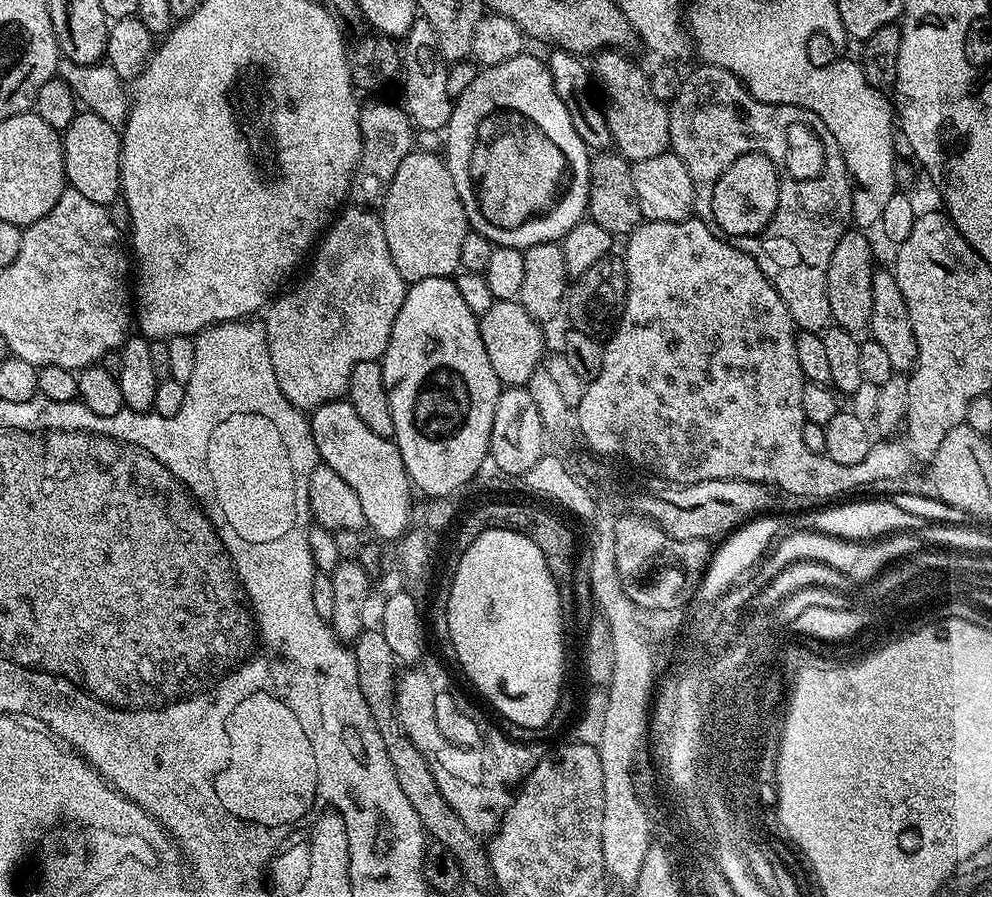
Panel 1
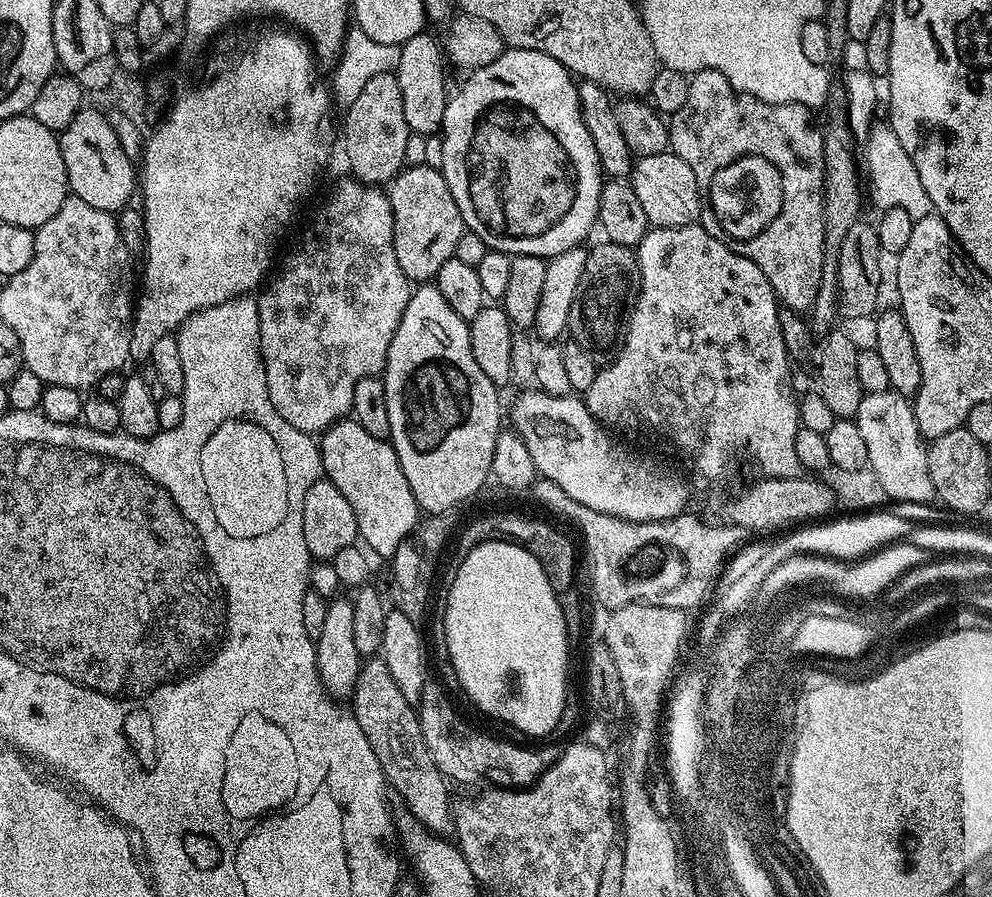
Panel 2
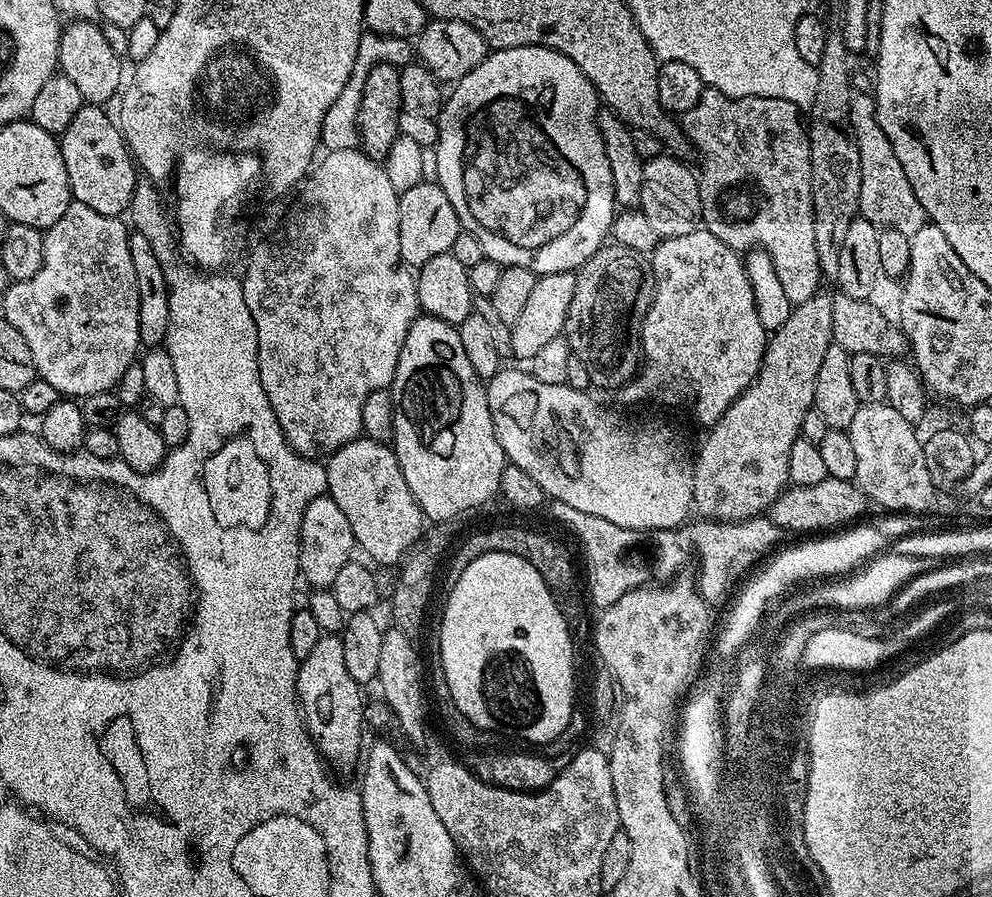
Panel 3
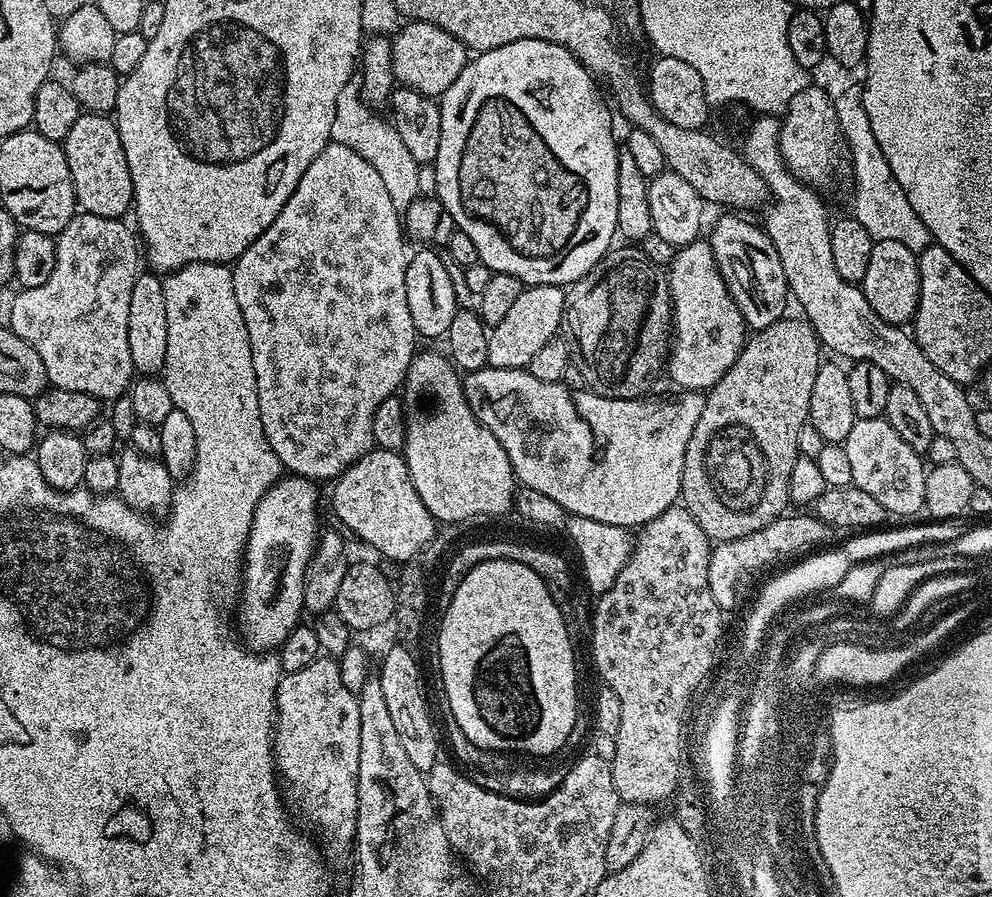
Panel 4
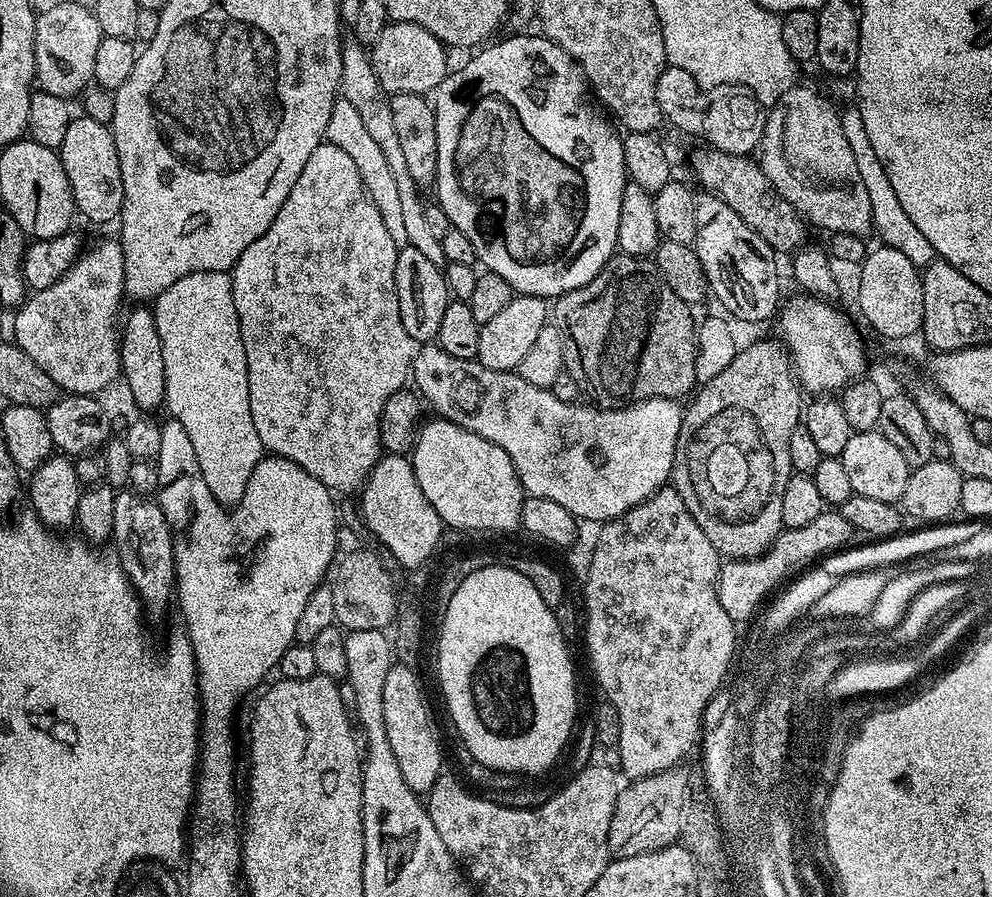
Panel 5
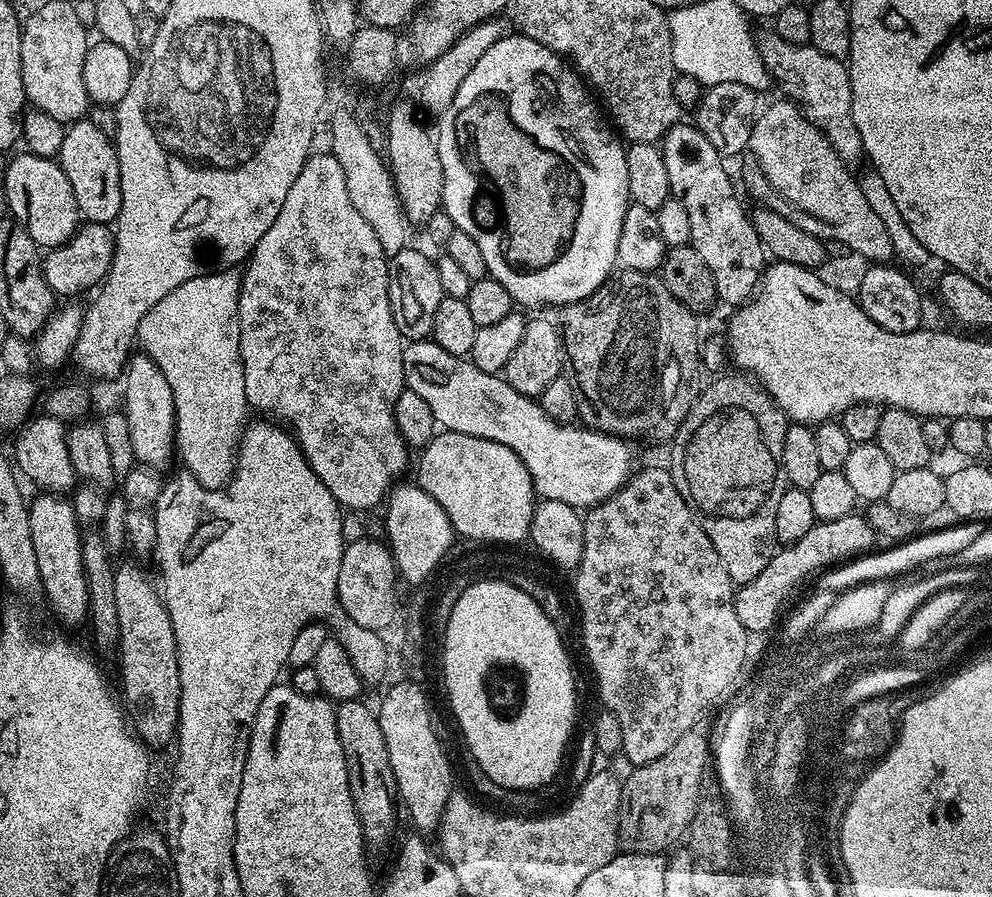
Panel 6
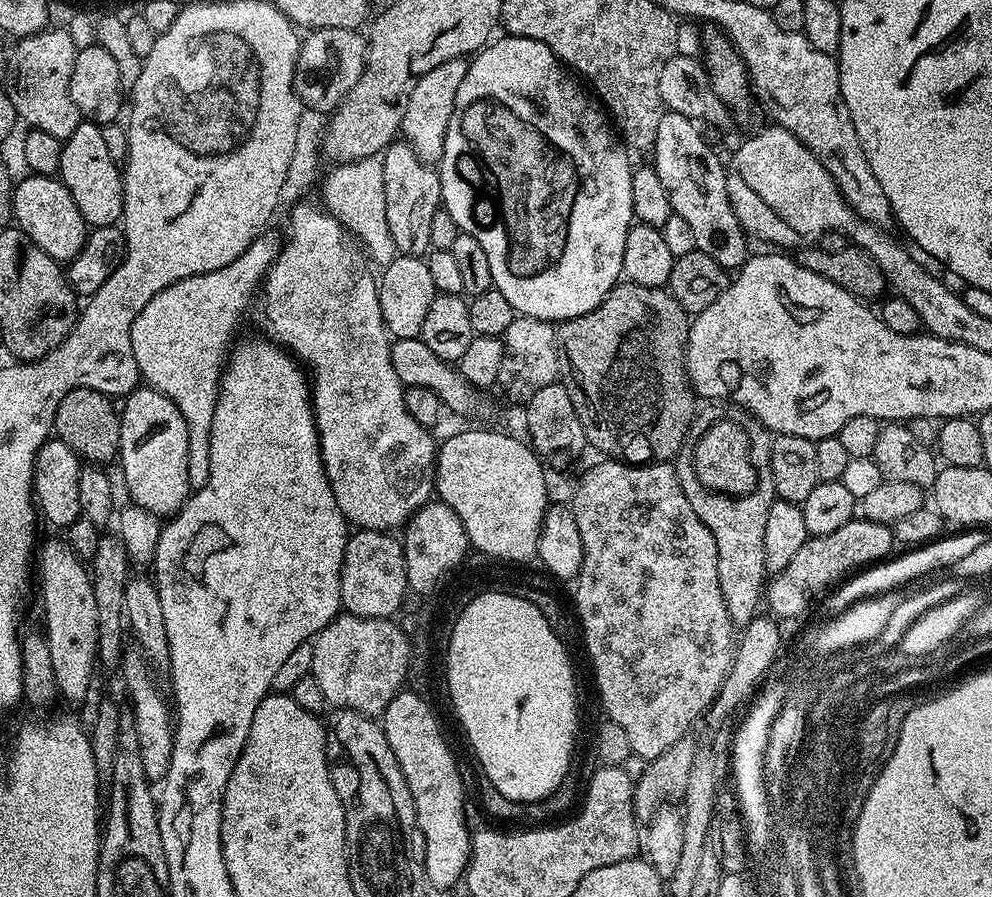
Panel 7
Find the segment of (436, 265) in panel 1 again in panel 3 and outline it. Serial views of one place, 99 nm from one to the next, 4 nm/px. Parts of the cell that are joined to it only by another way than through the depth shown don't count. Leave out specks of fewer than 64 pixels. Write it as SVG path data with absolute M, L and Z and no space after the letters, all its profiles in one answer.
M428 183L410 186L410 190L400 193L398 202L398 250L401 260L412 270L419 270L430 258L438 258L438 254L450 252L454 238L458 238L462 230L450 198L446 198L439 183Z

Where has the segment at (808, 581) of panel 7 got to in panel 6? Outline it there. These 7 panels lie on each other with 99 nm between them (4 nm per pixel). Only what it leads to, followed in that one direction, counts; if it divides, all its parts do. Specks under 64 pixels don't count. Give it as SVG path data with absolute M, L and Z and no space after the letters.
M864 514L821 520L814 526L810 526L810 531L802 534L798 542L785 544L772 555L770 562L766 562L762 574L758 574L758 578L741 584L735 589L734 599L738 622L742 622L742 626L749 634L768 632L772 627L775 629L781 619L780 611L783 610L784 603L815 572L820 572L823 568L835 569L847 561L855 560L856 557L873 551L875 544L872 543L877 543L877 540L877 534L870 526L867 515Z

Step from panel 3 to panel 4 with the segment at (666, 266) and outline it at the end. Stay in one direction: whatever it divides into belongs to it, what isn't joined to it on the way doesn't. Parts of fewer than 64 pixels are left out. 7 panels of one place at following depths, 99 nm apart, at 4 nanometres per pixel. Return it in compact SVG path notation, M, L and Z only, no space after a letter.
M701 238L675 249L666 271L672 295L672 334L666 376L677 384L677 389L704 392L713 388L730 366L734 366L744 348L746 325L742 310L728 293L707 239Z

